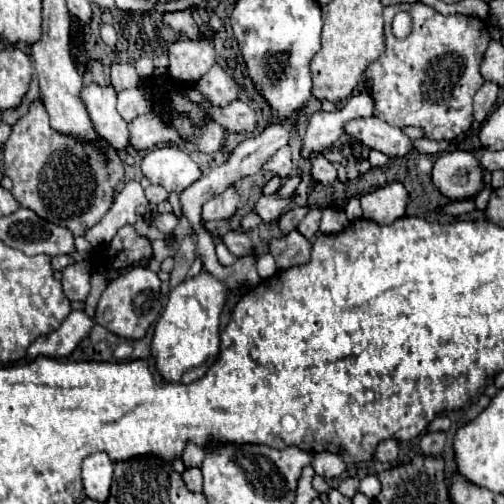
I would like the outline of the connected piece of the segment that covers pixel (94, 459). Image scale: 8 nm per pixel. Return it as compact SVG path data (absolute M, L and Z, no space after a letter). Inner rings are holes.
M93 453L83 461L83 487L89 499L105 503L113 479L113 463L107 453Z

